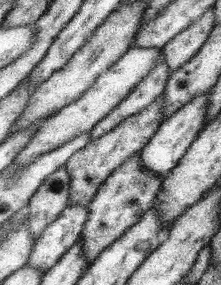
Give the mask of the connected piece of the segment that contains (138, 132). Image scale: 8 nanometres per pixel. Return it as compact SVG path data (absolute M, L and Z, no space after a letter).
M163 95L151 107L141 111L133 117L125 119L120 126L94 141L90 141L89 146L73 156L67 162L66 172L70 178L70 201L69 205L82 204L82 206L89 206L90 201L97 195L97 191L106 182L107 178L113 175L118 167L126 164L132 156L142 151L148 145L150 139L153 138L157 130L161 126L161 119L163 116Z

